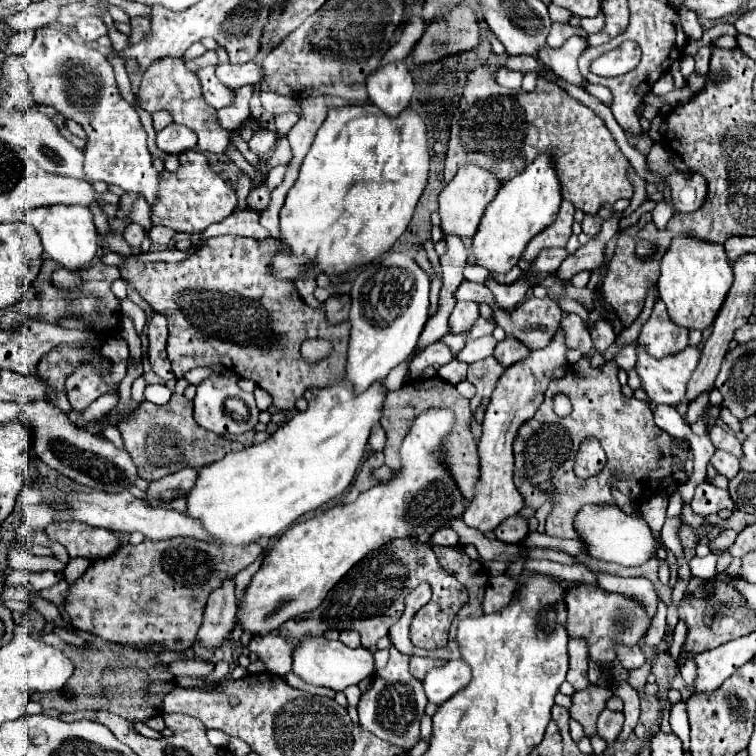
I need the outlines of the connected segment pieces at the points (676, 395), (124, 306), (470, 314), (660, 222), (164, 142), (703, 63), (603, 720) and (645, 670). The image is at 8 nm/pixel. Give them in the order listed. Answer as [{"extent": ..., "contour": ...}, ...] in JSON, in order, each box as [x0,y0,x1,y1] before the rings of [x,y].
[{"extent":[637,346,701,404],"contour":[[[687,346],[681,354],[673,354],[663,360],[655,360],[637,348],[637,374],[643,380],[643,388],[653,404],[681,404],[685,400],[685,388],[699,364],[701,352]]]},{"extent":[120,298,147,336],"contour":[[[128,298],[123,299],[120,303],[122,311],[132,319],[135,330],[140,336],[141,332],[143,331],[143,327],[147,322],[145,312]]]},{"extent":[449,302,479,334],"contour":[[[457,302],[455,310],[451,312],[449,318],[449,326],[453,334],[465,332],[469,330],[469,326],[473,326],[473,322],[479,318],[479,306],[475,302]]]},{"extent":[653,200,673,230],"contour":[[[661,200],[661,202],[657,202],[657,206],[653,208],[653,222],[655,222],[655,226],[659,228],[659,230],[663,230],[665,226],[667,226],[667,222],[669,222],[669,218],[673,216],[673,210],[671,210],[671,206],[665,202],[665,200]]]},{"extent":[157,124,197,154],"contour":[[[169,124],[165,130],[157,134],[157,146],[165,154],[179,154],[187,148],[197,146],[197,134],[193,130],[179,126],[179,124]]]},{"extent":[693,46,711,76],"contour":[[[705,46],[701,48],[693,58],[695,58],[695,74],[701,76],[701,74],[707,74],[709,70],[709,56],[711,56],[711,46]]]},{"extent":[597,708,623,744],"contour":[[[605,708],[597,720],[597,734],[603,736],[609,744],[613,744],[621,732],[621,726],[623,726],[623,712],[611,712]]]},{"extent":[629,659,652,690],"contour":[[[648,659],[645,661],[645,664],[641,666],[641,668],[633,670],[633,672],[629,674],[629,684],[631,684],[635,690],[643,688],[643,686],[645,686],[645,680],[647,680],[647,676],[649,676],[649,672],[651,672],[651,668],[652,661]]]}]

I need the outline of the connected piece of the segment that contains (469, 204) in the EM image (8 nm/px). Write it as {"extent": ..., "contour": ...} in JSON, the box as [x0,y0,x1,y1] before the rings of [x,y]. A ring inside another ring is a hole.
{"extent":[439,166,499,238],"contour":[[[463,166],[455,178],[441,190],[439,194],[439,216],[441,216],[441,230],[445,236],[461,236],[461,238],[473,238],[473,234],[479,228],[479,220],[493,202],[497,190],[499,190],[499,180],[489,174],[483,168],[477,166]]]}

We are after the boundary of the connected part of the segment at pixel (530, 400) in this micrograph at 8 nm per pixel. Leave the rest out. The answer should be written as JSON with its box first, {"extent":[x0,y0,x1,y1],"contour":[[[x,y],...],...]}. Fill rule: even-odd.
{"extent":[463,334,567,532],"contour":[[[555,334],[553,342],[541,350],[535,350],[529,354],[529,358],[509,366],[503,376],[499,378],[491,402],[485,410],[483,418],[483,434],[479,440],[479,480],[473,500],[467,504],[467,510],[463,514],[463,520],[467,526],[477,528],[479,532],[495,530],[505,518],[515,516],[525,506],[525,500],[517,486],[513,484],[513,440],[521,426],[521,422],[527,422],[535,412],[537,406],[543,402],[543,394],[547,390],[547,384],[551,380],[559,380],[565,374],[567,360],[565,360],[565,338],[561,334]]]}

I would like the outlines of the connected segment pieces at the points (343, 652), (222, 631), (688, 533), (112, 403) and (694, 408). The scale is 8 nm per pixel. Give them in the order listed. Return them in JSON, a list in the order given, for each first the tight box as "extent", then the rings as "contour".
[{"extent":[293,638,375,692],"contour":[[[305,638],[293,652],[293,672],[313,686],[325,686],[335,692],[345,690],[351,684],[359,684],[363,678],[375,674],[373,652],[359,646],[349,648],[341,640],[327,638]]]},{"extent":[199,580,237,648],"contour":[[[235,580],[223,582],[219,590],[213,590],[209,596],[203,624],[199,628],[199,642],[205,648],[219,648],[223,638],[235,626],[235,612],[237,612],[237,598],[235,598]]]},{"extent":[681,524,699,548],"contour":[[[683,524],[683,528],[681,528],[681,542],[683,542],[685,548],[695,548],[697,542],[699,542],[697,534],[687,524]]]},{"extent":[85,394,119,420],"contour":[[[103,394],[101,398],[97,398],[87,410],[85,410],[85,418],[87,420],[95,420],[99,416],[103,416],[105,412],[109,412],[111,408],[115,408],[119,402],[119,394]]]},{"extent":[687,390,711,425],"contour":[[[711,390],[709,392],[704,392],[697,398],[697,400],[694,400],[688,407],[687,417],[688,417],[688,424],[691,425],[694,423],[707,409],[708,403],[709,403],[709,394],[711,393]]]}]

